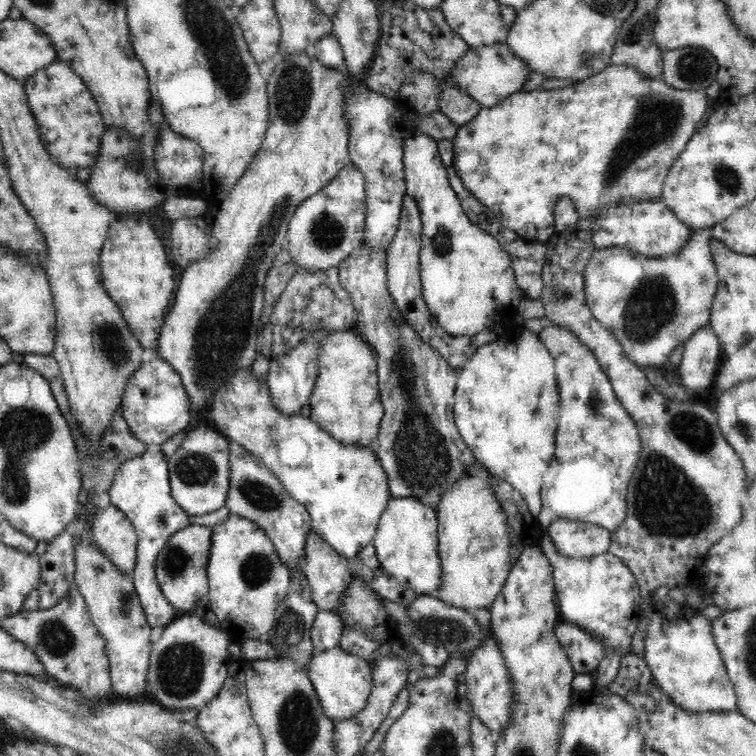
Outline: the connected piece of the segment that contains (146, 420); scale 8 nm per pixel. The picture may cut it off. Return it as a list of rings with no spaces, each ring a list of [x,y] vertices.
[[[158,356],[149,362],[142,361],[134,376],[130,376],[120,412],[138,441],[158,448],[190,425],[193,411],[182,378],[168,361]]]

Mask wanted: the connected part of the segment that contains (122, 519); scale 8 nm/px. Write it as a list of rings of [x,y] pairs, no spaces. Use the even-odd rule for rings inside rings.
[[[114,505],[99,510],[91,524],[95,547],[122,574],[132,574],[137,562],[137,534],[122,511]]]

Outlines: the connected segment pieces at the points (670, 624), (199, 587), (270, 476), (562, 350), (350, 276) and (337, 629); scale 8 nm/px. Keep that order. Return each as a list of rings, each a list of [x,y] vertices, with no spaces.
[[[666,596],[653,604],[644,644],[644,660],[660,689],[676,705],[692,713],[737,710],[737,694],[712,636],[711,619],[686,602],[676,603]]]
[[[189,524],[175,532],[162,547],[155,560],[157,583],[178,614],[191,614],[198,606],[208,607],[209,580],[207,564],[210,556],[212,526]]]
[[[230,440],[230,488],[227,492],[225,506],[230,509],[231,515],[237,515],[262,527],[274,543],[282,562],[289,571],[297,565],[300,557],[305,558],[305,542],[308,531],[312,531],[312,517],[303,504],[294,500],[276,478],[276,475],[258,458],[254,457],[246,448]]]
[[[550,324],[539,332],[539,339],[554,358],[556,381],[560,389],[560,416],[554,456],[547,473],[543,476],[542,509],[538,523],[547,531],[549,524],[556,520],[578,520],[599,525],[612,533],[626,519],[627,488],[643,450],[638,425],[618,401],[596,355],[584,346],[570,329]]]
[[[362,242],[339,264],[338,272],[339,281],[348,291],[357,314],[359,336],[371,345],[377,360],[379,396],[385,412],[380,422],[375,452],[386,473],[389,492],[392,497],[416,497],[438,510],[442,493],[463,477],[465,466],[480,463],[464,443],[455,423],[457,371],[438,350],[422,340],[412,325],[406,323],[404,315],[398,312],[387,285],[387,251],[370,249]]]
[[[318,612],[311,628],[311,642],[315,651],[330,650],[340,644],[344,624],[334,612]]]

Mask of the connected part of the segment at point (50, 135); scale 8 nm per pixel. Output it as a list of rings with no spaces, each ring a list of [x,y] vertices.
[[[56,57],[49,65],[23,80],[23,85],[41,143],[51,159],[71,171],[93,167],[97,163],[101,136],[106,126],[100,107],[82,77]]]

